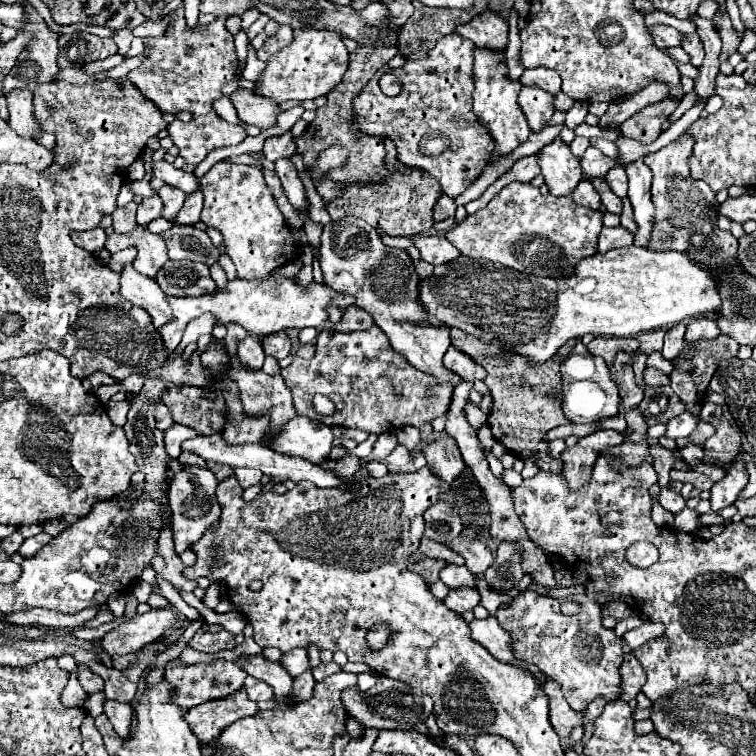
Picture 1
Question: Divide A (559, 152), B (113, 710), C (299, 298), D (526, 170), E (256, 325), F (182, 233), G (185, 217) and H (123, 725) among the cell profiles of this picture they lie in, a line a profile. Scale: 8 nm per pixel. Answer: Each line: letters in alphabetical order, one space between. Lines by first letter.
A
B H
C E
D
F
G

